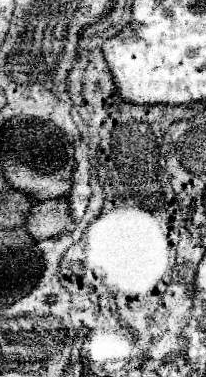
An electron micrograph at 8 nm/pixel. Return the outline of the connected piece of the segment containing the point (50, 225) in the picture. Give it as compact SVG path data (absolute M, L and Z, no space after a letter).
M51 199L45 203L35 201L25 227L19 229L25 229L35 241L43 241L63 233L71 221L69 199Z

